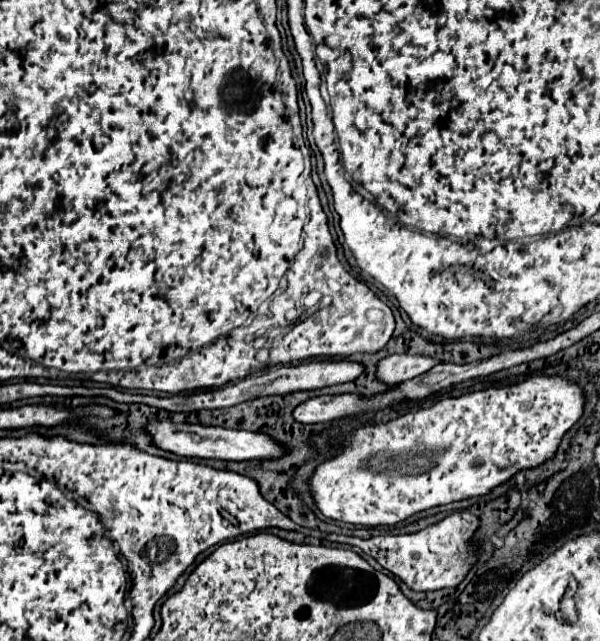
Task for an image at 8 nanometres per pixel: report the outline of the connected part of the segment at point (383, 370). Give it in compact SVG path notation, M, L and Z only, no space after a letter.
M390 355L378 361L376 379L386 385L398 385L426 373L434 363L438 363L438 359L424 355Z

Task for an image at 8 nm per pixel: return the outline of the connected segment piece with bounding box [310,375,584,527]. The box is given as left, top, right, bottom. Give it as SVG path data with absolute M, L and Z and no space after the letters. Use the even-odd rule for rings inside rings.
M538 375L514 387L490 385L464 397L442 397L428 409L412 411L390 423L364 427L352 433L344 441L342 453L316 469L310 489L318 509L328 519L361 527L396 525L418 511L486 495L496 485L514 477L520 469L544 463L556 453L562 435L580 419L582 407L584 395L578 385L562 377Z

